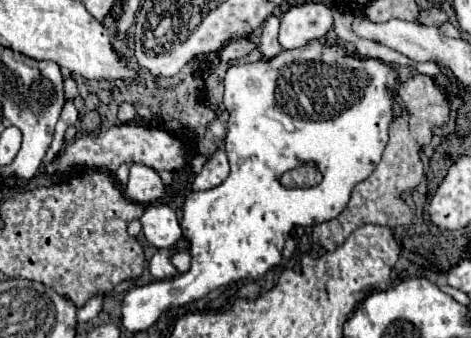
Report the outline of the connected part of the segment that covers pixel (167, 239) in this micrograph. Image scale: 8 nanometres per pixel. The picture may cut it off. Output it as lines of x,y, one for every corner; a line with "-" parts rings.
148,205
140,221
148,243
158,249
172,249
182,239
178,217
168,205

